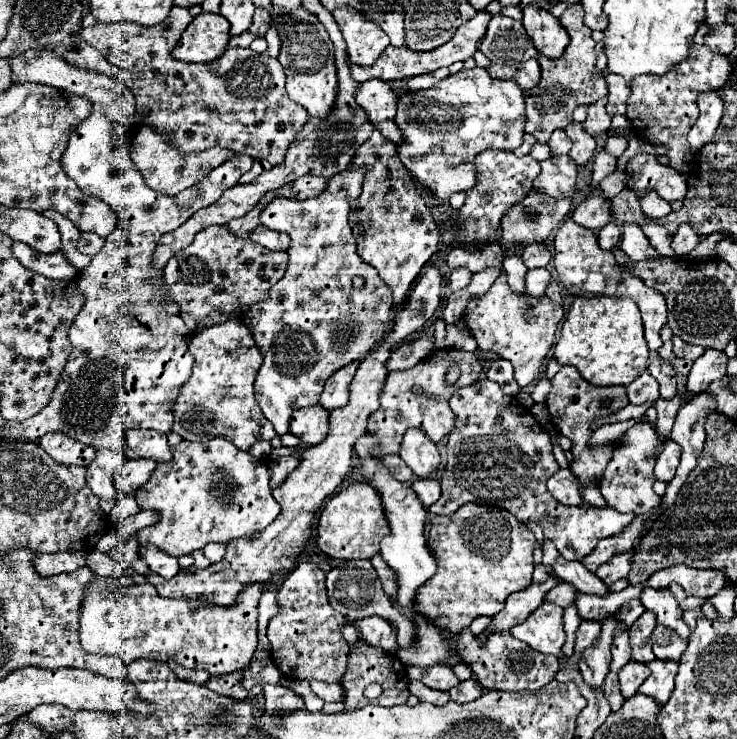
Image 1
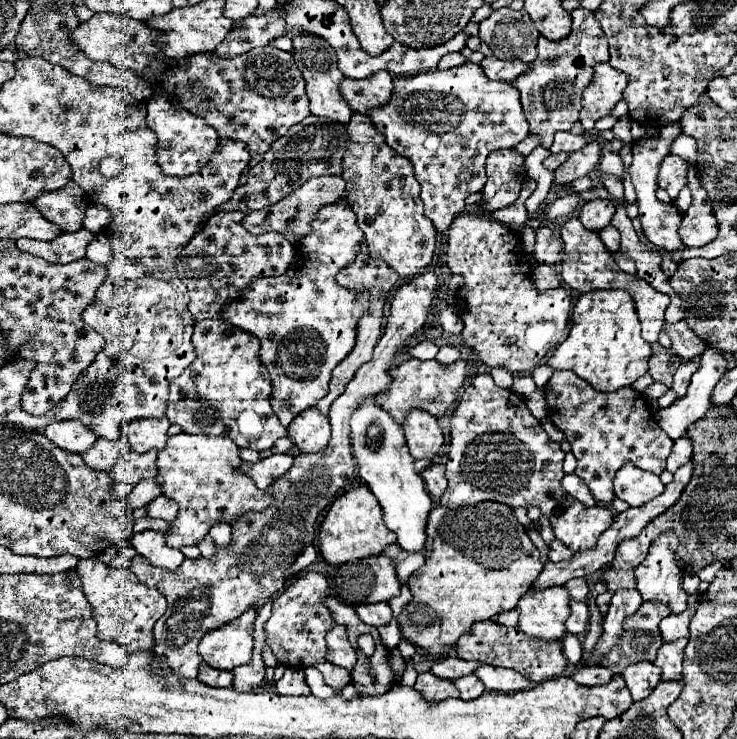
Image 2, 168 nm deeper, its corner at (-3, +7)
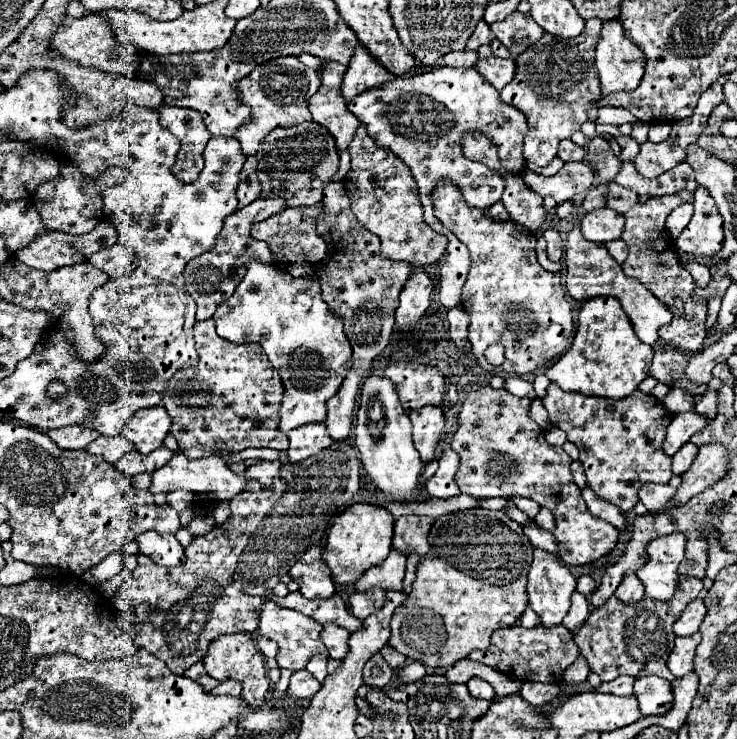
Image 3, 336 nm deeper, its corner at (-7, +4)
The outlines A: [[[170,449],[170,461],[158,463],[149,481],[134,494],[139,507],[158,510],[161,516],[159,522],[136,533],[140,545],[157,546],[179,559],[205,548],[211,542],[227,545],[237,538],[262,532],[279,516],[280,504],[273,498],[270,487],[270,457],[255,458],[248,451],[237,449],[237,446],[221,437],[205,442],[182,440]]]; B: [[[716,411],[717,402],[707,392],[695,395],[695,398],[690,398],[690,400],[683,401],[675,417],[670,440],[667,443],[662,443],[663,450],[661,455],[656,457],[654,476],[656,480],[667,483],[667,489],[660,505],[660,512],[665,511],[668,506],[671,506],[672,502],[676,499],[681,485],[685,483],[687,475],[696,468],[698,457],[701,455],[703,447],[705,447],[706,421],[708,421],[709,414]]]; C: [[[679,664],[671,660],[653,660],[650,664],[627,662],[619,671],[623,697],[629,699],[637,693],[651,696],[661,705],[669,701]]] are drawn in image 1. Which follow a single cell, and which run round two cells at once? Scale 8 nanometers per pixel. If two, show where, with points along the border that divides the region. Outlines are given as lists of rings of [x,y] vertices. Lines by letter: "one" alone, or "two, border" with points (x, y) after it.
A: one
B: two, border (670, 440), (672, 439), (681, 448), (681, 452), (675, 473), (667, 483)
C: two, border (647, 664), (646, 666), (650, 670), (650, 674), (637, 688), (638, 692)

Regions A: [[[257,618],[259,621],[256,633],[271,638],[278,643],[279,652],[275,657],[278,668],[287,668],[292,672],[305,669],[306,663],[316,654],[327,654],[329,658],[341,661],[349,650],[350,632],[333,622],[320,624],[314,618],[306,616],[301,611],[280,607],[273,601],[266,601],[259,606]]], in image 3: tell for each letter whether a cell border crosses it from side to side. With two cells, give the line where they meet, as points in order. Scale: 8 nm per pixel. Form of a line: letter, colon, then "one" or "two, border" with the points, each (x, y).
A: two, border (322, 624), (319, 639), (325, 647), (326, 653)

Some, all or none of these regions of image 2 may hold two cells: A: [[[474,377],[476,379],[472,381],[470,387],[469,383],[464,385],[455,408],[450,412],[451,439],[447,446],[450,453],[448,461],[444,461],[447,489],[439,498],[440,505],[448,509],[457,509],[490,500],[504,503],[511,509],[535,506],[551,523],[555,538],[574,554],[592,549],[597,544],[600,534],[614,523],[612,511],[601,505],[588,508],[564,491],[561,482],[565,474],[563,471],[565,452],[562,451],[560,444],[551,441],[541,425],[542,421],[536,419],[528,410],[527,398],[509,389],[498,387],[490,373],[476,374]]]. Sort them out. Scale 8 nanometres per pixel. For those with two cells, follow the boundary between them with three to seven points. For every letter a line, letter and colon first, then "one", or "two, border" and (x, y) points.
A: one

